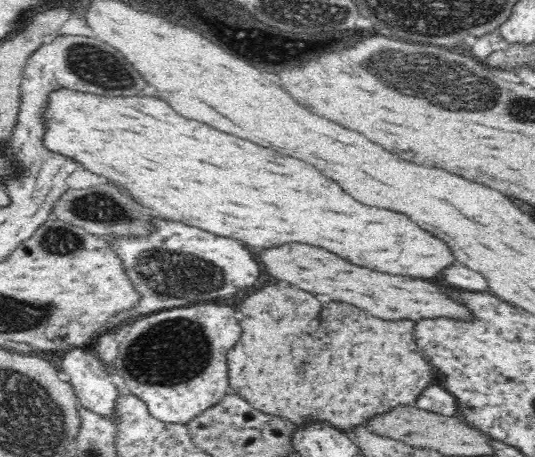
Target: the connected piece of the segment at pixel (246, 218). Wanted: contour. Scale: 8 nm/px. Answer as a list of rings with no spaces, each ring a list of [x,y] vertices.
[[[58,88],[48,94],[42,117],[46,122],[44,147],[48,151],[72,158],[78,164],[84,164],[86,170],[114,180],[112,184],[122,186],[136,203],[152,209],[159,218],[178,220],[224,238],[242,240],[256,248],[272,248],[286,242],[312,244],[334,252],[356,266],[400,276],[434,278],[454,262],[448,246],[420,230],[408,216],[364,206],[348,196],[336,182],[322,176],[314,166],[240,140],[232,134],[224,134],[202,122],[188,120],[174,112],[164,100],[146,95],[104,98]]]

